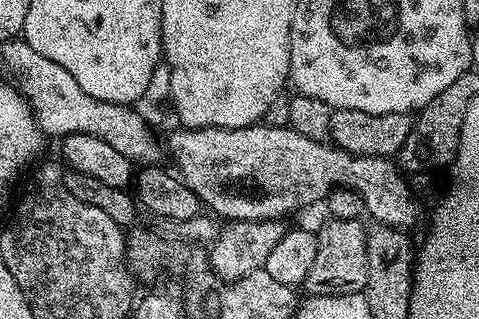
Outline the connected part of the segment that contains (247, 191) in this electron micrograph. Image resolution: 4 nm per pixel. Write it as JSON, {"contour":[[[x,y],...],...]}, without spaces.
{"contour":[[[259,123],[243,129],[187,129],[178,130],[164,141],[165,148],[178,164],[177,176],[206,205],[211,214],[226,221],[272,221],[289,218],[289,213],[326,199],[331,190],[342,186],[354,189],[362,197],[365,212],[375,217],[378,225],[410,231],[418,221],[418,201],[410,190],[407,178],[393,160],[385,157],[358,157],[345,149],[331,147],[326,141],[313,141],[289,127]]]}

